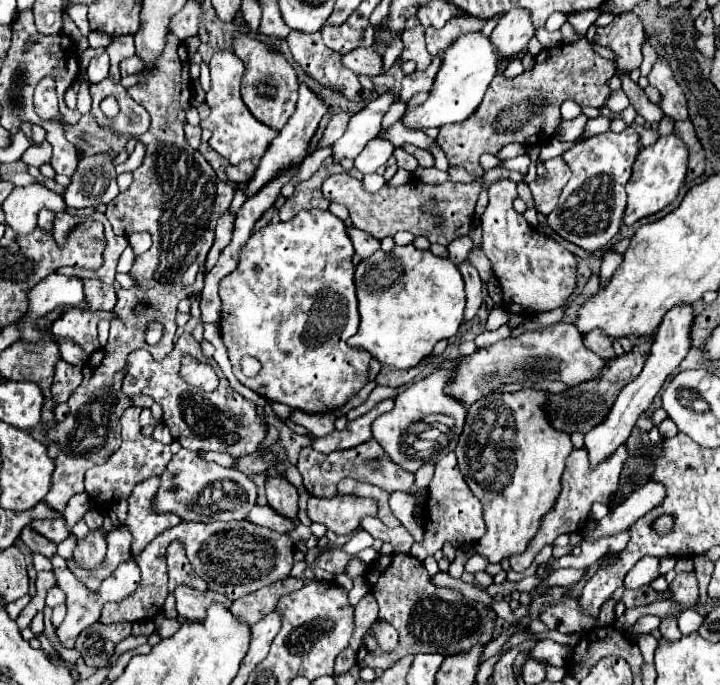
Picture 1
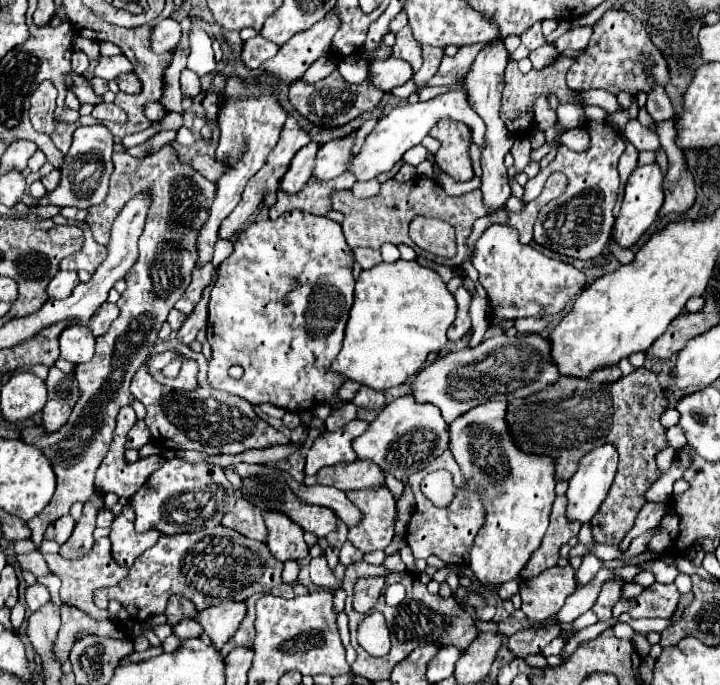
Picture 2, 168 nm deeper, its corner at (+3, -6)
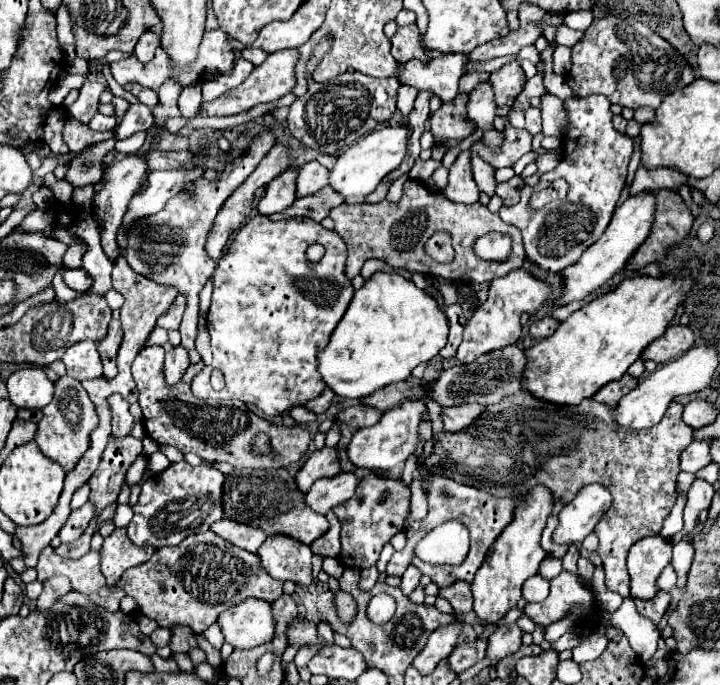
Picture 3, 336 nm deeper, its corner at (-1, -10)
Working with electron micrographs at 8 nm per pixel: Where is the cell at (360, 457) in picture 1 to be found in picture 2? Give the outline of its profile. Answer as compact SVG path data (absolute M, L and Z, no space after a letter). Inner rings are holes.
M355 460L349 464L341 462L341 464L325 466L315 476L305 476L303 482L307 486L313 486L313 484L335 486L345 492L345 490L381 488L385 486L385 474L371 460Z

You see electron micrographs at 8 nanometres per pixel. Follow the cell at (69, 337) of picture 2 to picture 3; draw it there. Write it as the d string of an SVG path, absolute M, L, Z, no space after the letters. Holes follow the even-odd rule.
M91 340L69 346L63 356L63 364L67 368L67 376L79 382L103 376L103 364L101 364L97 346Z

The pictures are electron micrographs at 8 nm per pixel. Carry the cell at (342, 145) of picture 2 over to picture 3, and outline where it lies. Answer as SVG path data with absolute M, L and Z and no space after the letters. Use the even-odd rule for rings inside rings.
M311 160L297 174L295 196L297 198L309 196L311 192L319 192L319 188L323 188L325 184L327 184L327 168L321 166L317 160Z

